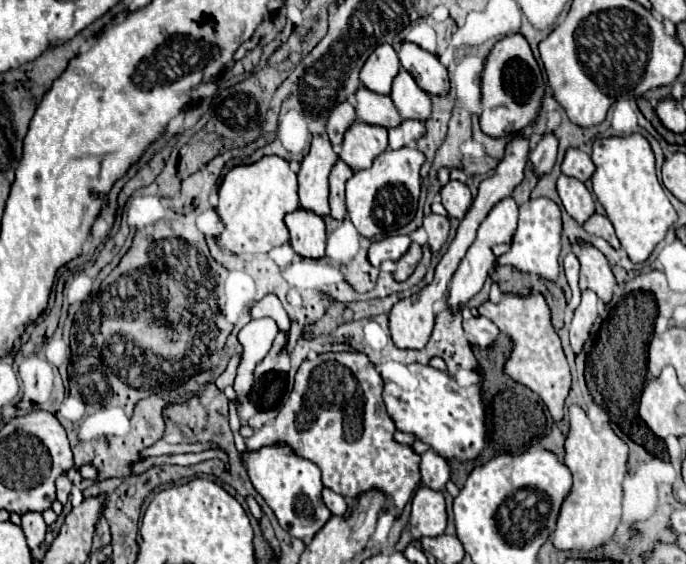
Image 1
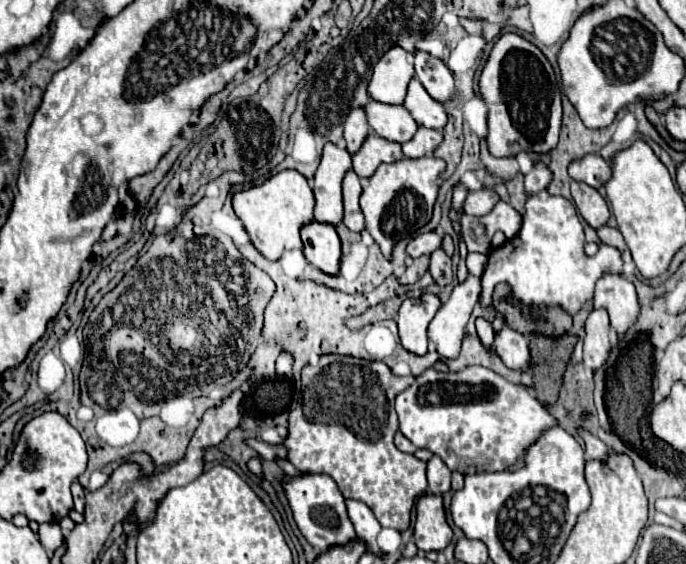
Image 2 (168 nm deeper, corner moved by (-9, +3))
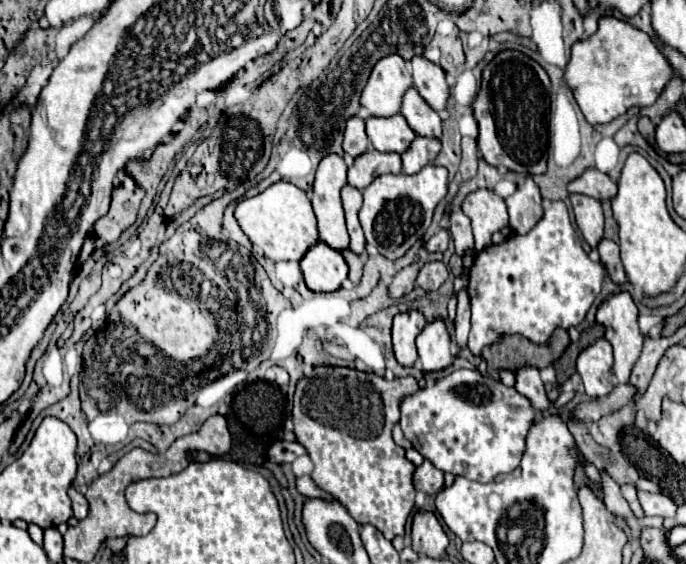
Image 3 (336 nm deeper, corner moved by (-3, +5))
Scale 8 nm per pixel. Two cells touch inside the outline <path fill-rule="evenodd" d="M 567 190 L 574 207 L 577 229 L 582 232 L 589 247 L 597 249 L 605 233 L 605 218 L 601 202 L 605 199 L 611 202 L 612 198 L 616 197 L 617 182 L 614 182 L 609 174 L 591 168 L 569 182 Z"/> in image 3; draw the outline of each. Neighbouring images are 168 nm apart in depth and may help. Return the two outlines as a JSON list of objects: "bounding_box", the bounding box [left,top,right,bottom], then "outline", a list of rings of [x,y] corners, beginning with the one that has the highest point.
[{"bounding_box":[567,168,618,202],"outline":[[[591,168],[587,169],[580,177],[569,182],[567,190],[570,194],[582,194],[601,202],[605,199],[611,202],[612,198],[616,197],[618,184],[610,178],[609,174]]]},{"bounding_box":[569,193,605,249],"outline":[[[576,193],[569,196],[572,207],[574,207],[577,229],[582,232],[589,247],[597,249],[605,233],[605,218],[601,201]]]}]

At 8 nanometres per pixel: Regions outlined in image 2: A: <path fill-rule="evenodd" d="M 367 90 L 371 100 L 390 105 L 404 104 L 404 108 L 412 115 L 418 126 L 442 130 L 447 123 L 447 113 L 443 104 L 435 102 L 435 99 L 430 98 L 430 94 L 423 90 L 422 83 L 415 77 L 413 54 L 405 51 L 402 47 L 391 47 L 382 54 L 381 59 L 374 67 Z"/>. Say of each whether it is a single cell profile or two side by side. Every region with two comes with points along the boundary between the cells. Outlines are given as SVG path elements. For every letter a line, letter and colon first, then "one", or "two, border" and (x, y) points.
A: two, border (414, 75), (407, 84), (403, 103)

